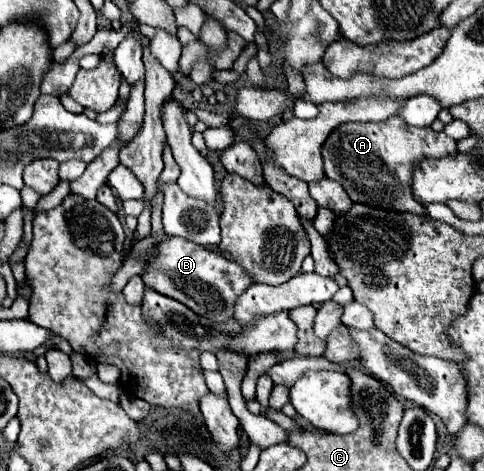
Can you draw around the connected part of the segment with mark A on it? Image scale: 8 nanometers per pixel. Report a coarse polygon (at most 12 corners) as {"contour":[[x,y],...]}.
{"contour":[[402,120],[340,124],[324,174],[352,202],[426,214],[412,164],[454,154]]}

